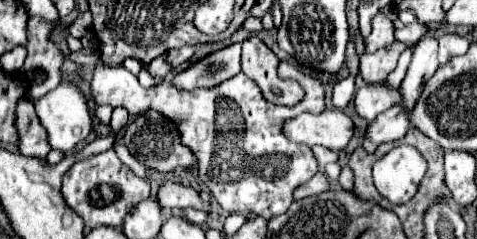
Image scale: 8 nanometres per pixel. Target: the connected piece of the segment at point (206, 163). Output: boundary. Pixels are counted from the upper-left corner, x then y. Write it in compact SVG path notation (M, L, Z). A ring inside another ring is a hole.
M286 59L280 61L278 75L284 79L294 79L304 87L306 97L300 105L280 107L268 103L262 97L258 85L244 73L238 73L226 83L210 89L182 91L170 83L170 77L166 77L162 85L144 89L138 83L138 77L128 69L98 65L90 89L96 107L124 107L134 117L150 109L162 113L176 125L180 141L194 153L198 163L198 179L208 187L224 211L246 211L270 219L274 215L282 215L294 201L294 189L318 173L318 163L312 149L308 145L296 145L286 139L282 131L284 121L304 111L318 113L318 109L326 109L326 89L320 79L302 73Z

